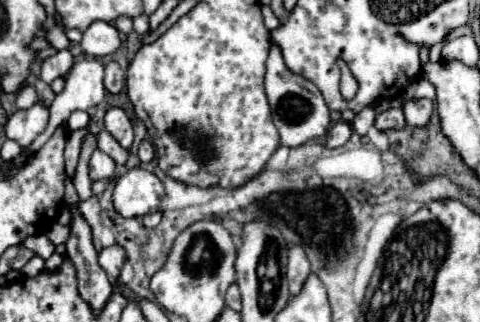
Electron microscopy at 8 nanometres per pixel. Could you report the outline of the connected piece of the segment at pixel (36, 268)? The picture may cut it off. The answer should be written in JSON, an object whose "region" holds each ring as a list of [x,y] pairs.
{"region":[[[34,256],[20,272],[24,274],[24,276],[30,276],[30,278],[34,278],[34,276],[38,276],[40,272],[44,270],[44,260],[40,258],[40,256]]]}

